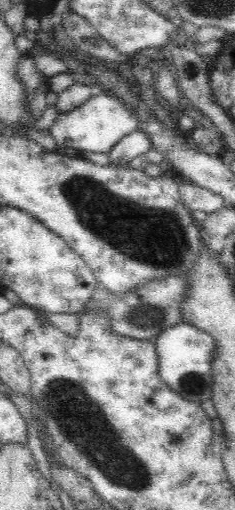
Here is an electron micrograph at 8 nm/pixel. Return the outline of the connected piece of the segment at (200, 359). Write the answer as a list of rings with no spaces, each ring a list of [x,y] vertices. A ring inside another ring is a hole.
[[[185,322],[167,328],[153,338],[158,353],[158,370],[161,379],[180,396],[192,402],[202,403],[212,399],[213,365],[216,356],[215,338],[202,329]]]

